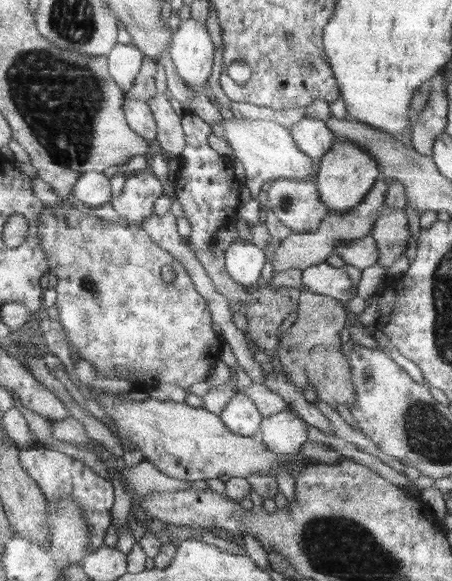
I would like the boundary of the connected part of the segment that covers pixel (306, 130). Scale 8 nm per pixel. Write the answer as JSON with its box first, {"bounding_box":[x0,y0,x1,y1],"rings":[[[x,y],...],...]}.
{"bounding_box":[292,118,335,162],"rings":[[[303,118],[292,128],[297,146],[315,161],[319,162],[335,141],[332,131],[325,126],[325,121]]]}

